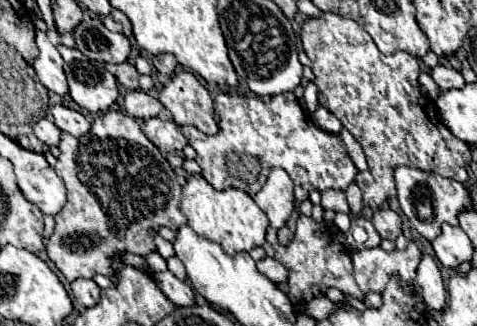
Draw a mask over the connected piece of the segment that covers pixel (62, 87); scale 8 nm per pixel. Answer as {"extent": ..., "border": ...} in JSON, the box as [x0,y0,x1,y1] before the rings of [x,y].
{"extent":[34,31,68,95],"border":[[[36,31],[36,45],[40,49],[38,59],[34,61],[34,71],[38,75],[38,81],[48,89],[54,91],[58,95],[66,95],[68,93],[68,83],[64,77],[64,69],[62,69],[62,57],[56,51],[54,43],[48,39],[46,33]]]}

